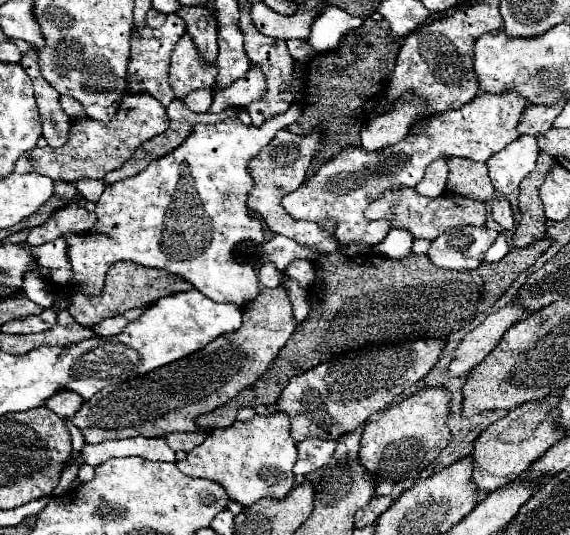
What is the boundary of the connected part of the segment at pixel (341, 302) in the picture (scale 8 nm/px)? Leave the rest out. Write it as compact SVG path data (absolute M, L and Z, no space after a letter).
M545 236L527 248L513 248L497 264L483 262L477 270L455 272L441 270L431 264L427 256L407 254L405 258L393 260L377 254L365 256L323 256L315 266L315 282L309 288L311 312L301 326L295 328L293 336L281 348L277 358L269 364L269 370L249 388L245 388L237 398L219 406L217 410L201 416L197 424L203 430L227 428L233 424L237 410L245 406L273 406L281 390L297 374L303 374L317 364L331 360L345 350L355 350L373 342L399 342L399 340L419 340L419 338L445 338L455 330L461 330L475 322L489 304L475 304L469 308L455 308L455 302L467 300L499 300L517 276L533 266L533 262L551 246L551 238Z

